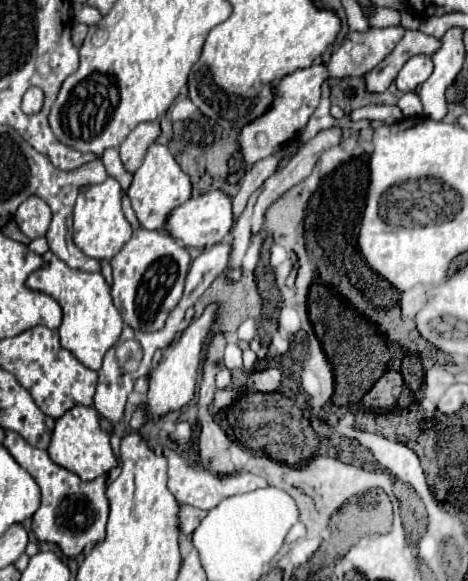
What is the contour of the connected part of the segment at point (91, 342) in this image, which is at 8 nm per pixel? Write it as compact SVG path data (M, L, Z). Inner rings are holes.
M46 252L42 258L44 258L42 270L32 272L32 276L28 278L26 284L32 290L52 296L62 306L64 320L58 328L62 348L72 352L86 368L100 370L104 354L108 352L108 348L112 348L116 344L116 340L120 338L120 332L124 328L124 322L112 304L110 286L104 282L104 276L100 272L88 274L88 272L68 268L52 252Z

